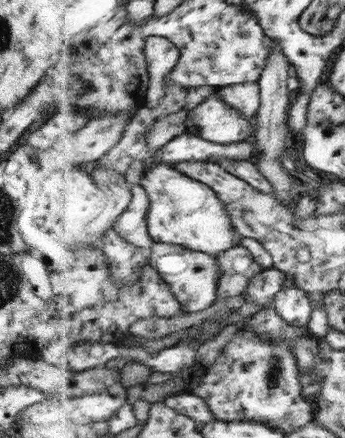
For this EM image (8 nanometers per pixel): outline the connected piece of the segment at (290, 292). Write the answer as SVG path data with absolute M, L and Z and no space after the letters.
M292 283L276 294L274 308L278 311L278 315L288 323L303 327L309 326L313 307L312 298L308 295L306 290L301 290Z

